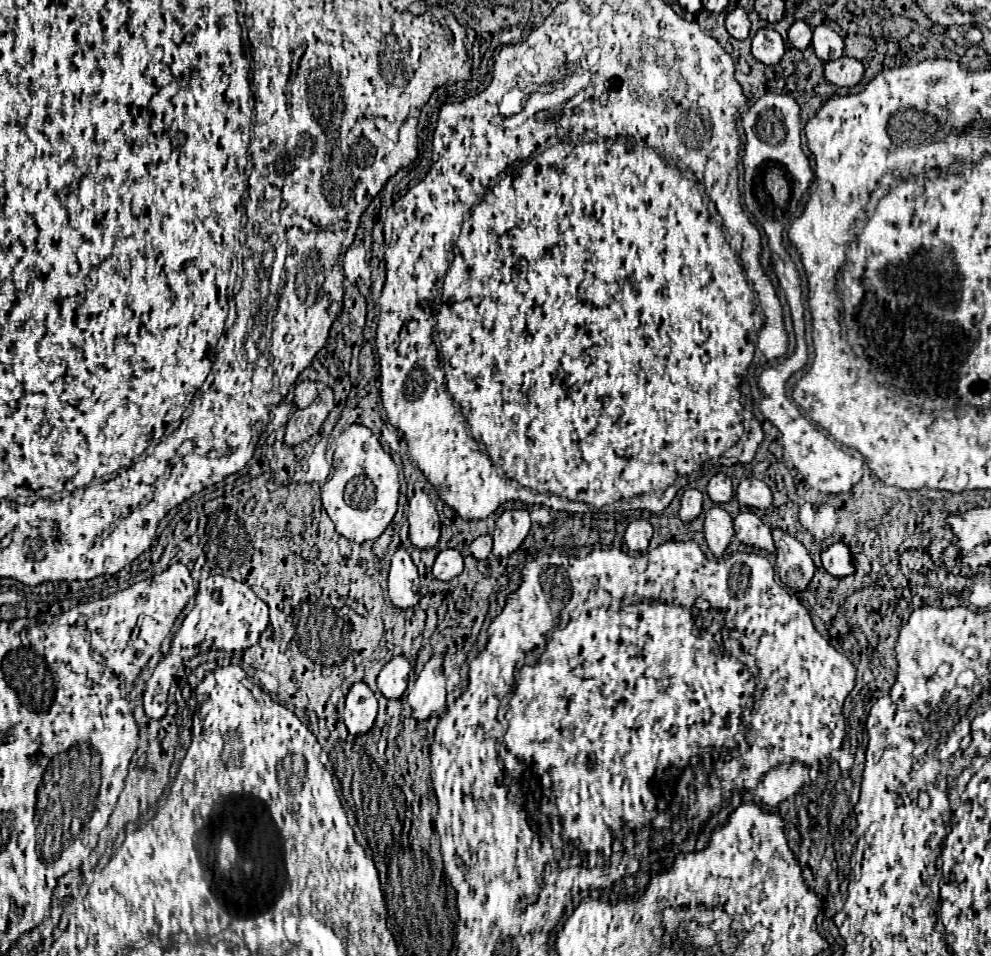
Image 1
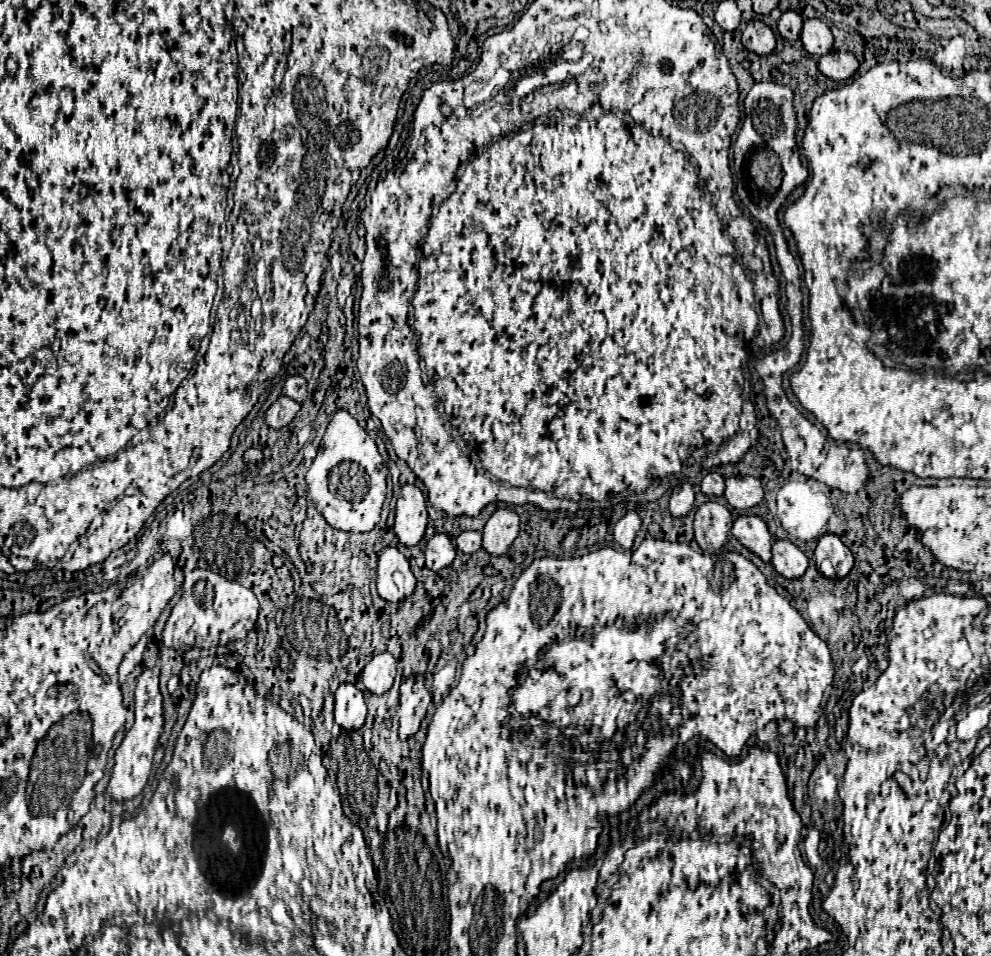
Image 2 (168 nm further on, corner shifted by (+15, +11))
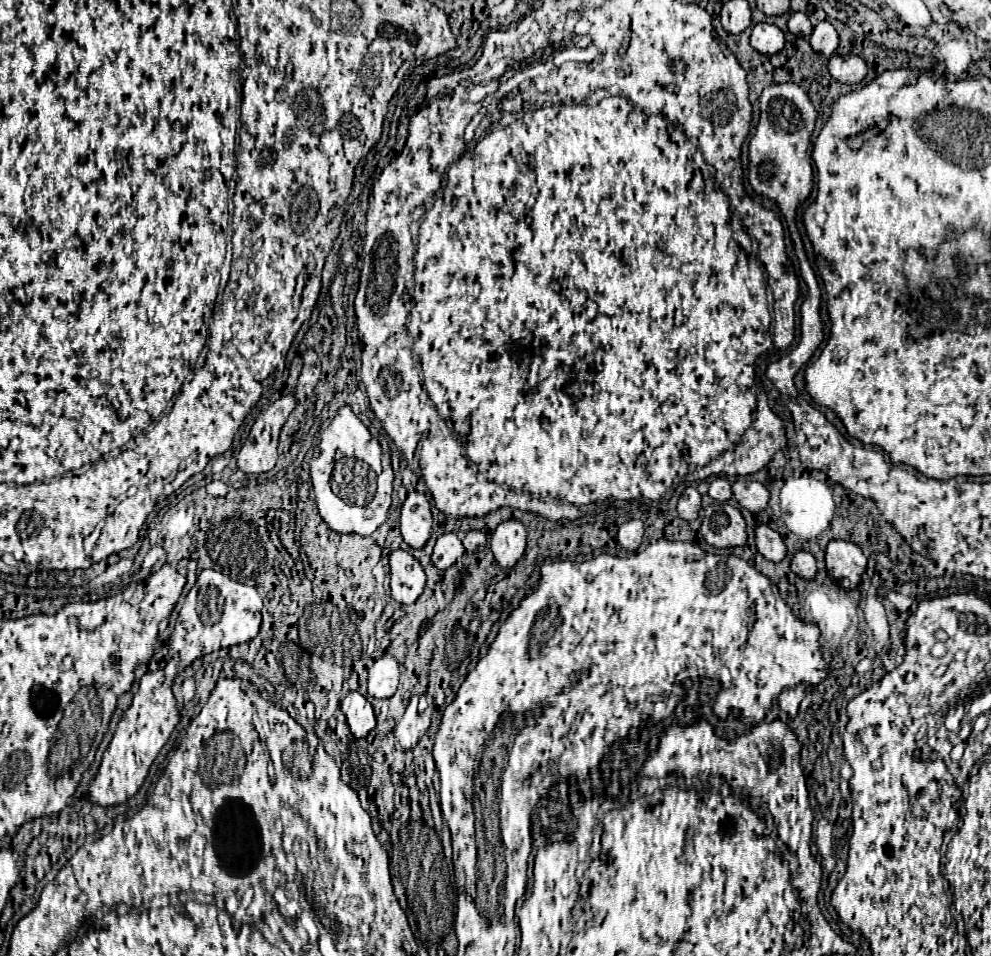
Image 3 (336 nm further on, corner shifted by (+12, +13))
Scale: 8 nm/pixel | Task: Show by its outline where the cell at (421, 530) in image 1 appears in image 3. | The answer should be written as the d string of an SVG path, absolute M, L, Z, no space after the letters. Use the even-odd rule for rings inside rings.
M411 491L401 507L401 535L407 545L421 549L431 535L431 505L425 493Z

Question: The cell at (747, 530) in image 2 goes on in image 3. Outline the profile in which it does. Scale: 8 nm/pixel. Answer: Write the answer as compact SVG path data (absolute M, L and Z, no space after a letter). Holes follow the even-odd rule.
M759 523L755 527L755 545L757 545L757 551L769 559L769 561L781 561L785 557L785 545L783 545L783 539L777 531L773 531L769 525L763 525Z

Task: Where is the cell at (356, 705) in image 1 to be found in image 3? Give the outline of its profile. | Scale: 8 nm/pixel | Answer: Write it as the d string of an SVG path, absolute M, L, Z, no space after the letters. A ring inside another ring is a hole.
M349 691L347 693L347 697L341 703L341 711L345 713L349 729L357 739L365 737L375 727L373 707L367 701L367 697L363 697L359 691Z

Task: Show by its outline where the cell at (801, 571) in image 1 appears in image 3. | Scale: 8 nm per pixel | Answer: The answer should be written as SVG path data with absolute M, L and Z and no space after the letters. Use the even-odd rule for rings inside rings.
M797 551L791 559L791 571L803 579L813 579L815 577L815 557L807 551Z

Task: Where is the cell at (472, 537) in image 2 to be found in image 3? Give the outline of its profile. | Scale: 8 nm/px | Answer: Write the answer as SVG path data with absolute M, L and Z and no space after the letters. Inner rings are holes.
M469 531L463 539L463 545L469 553L477 553L477 551L483 551L485 545L487 545L487 537L483 531Z

